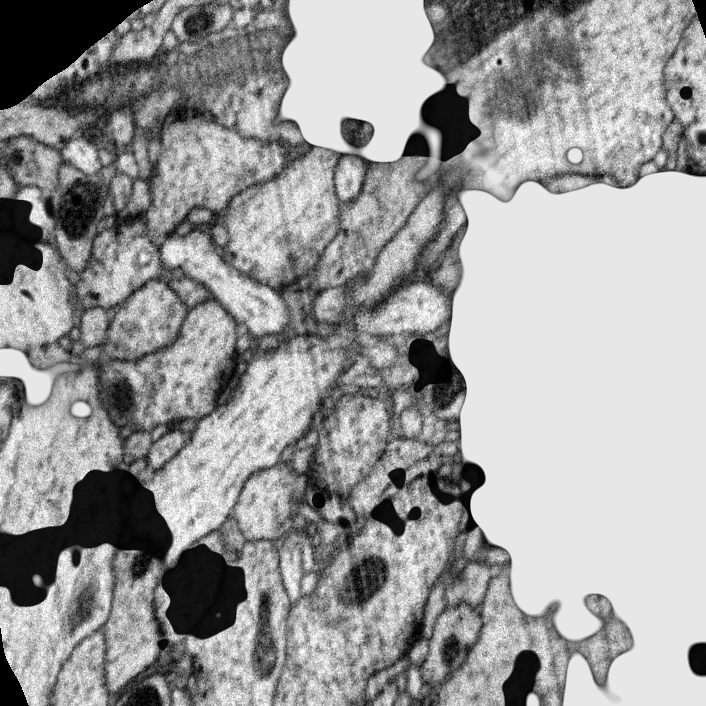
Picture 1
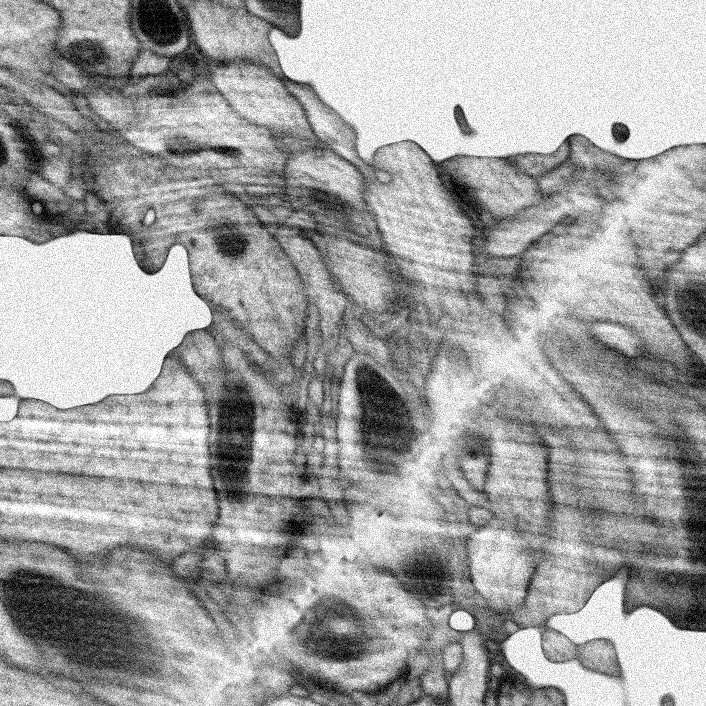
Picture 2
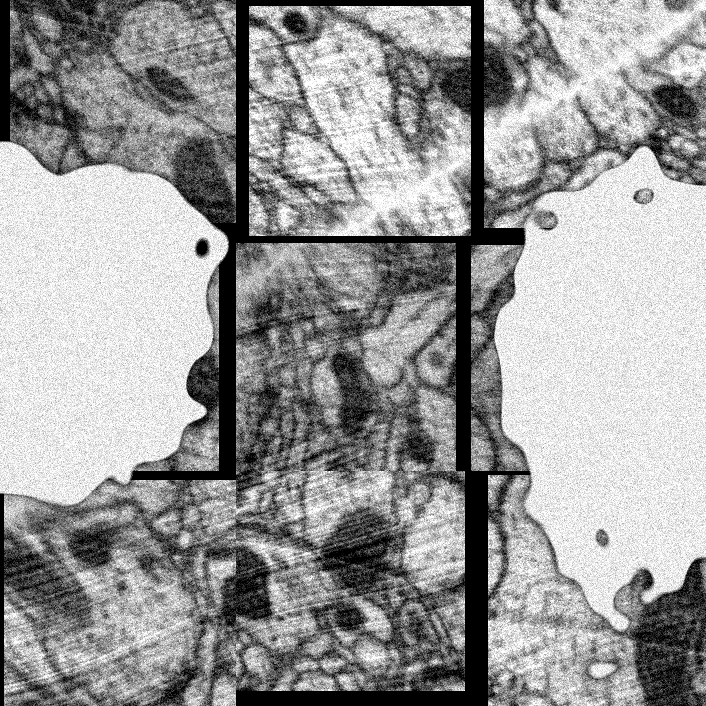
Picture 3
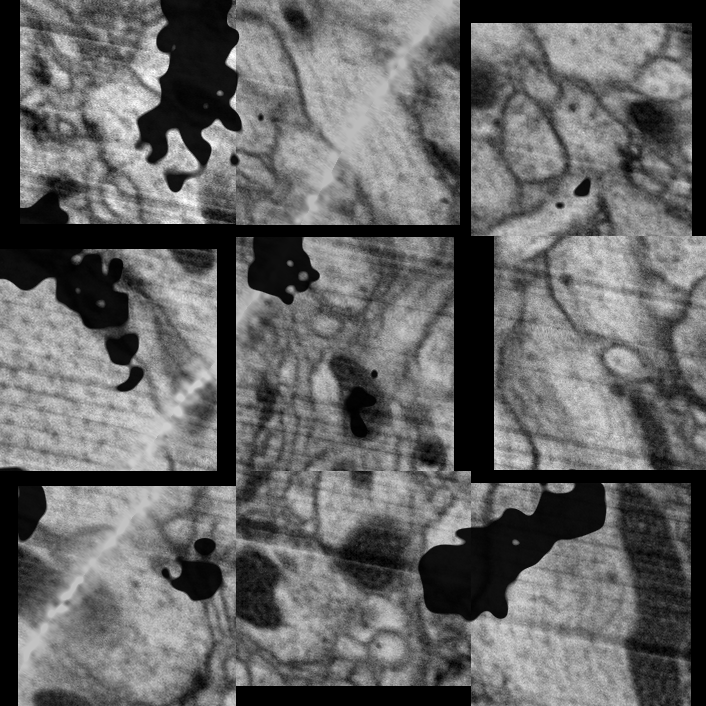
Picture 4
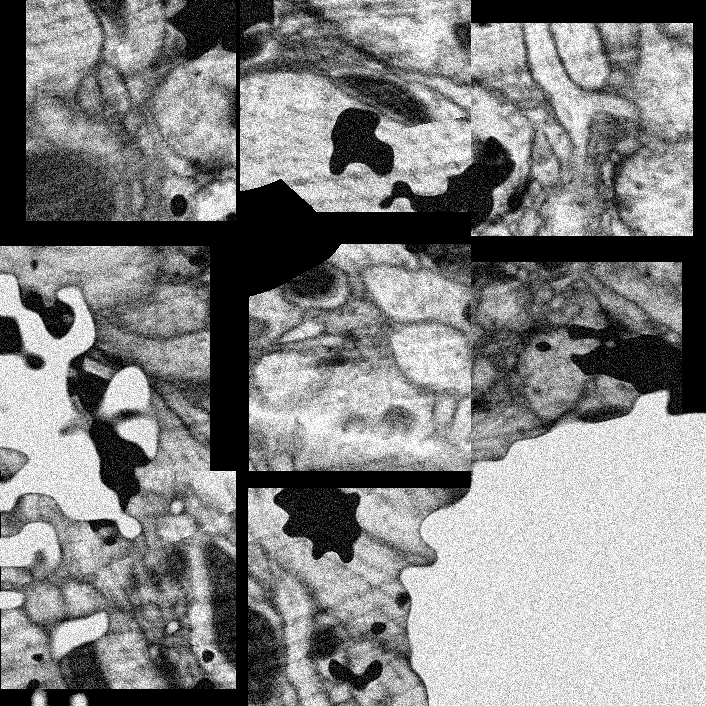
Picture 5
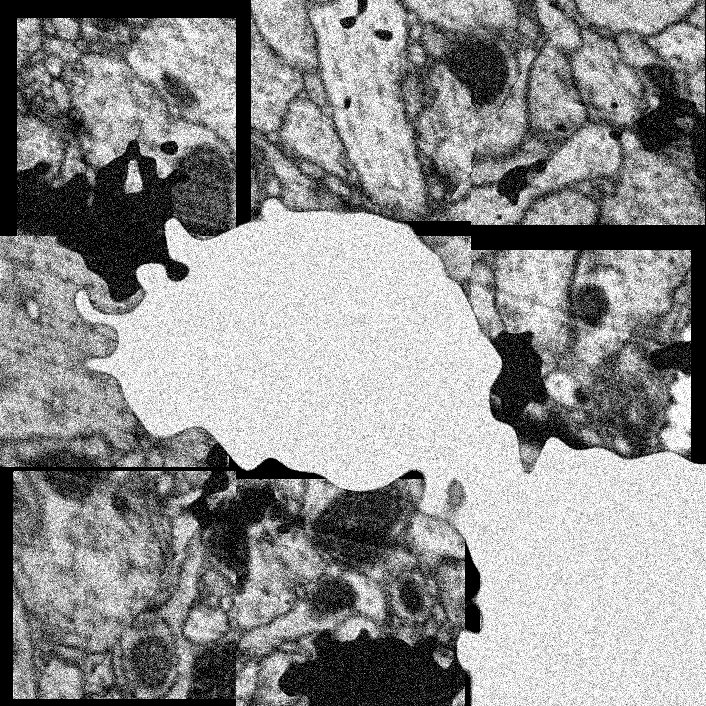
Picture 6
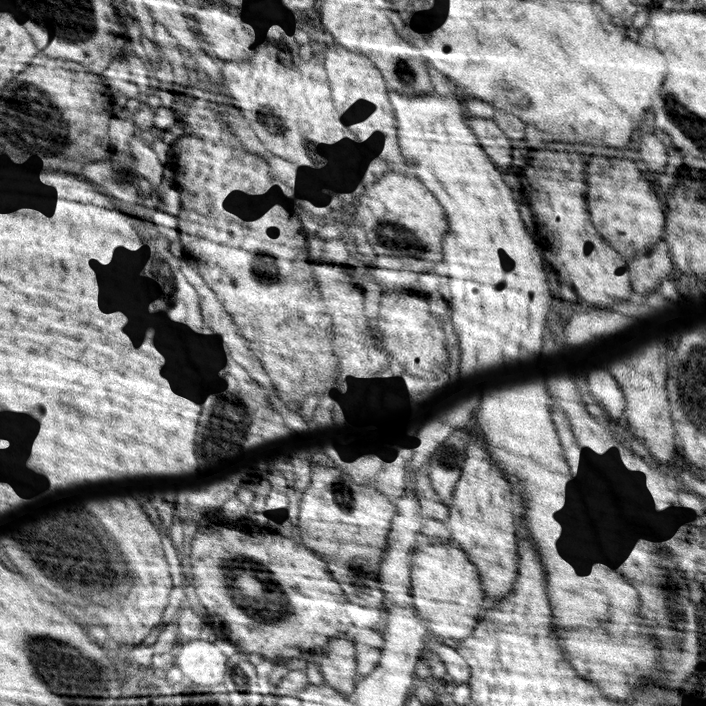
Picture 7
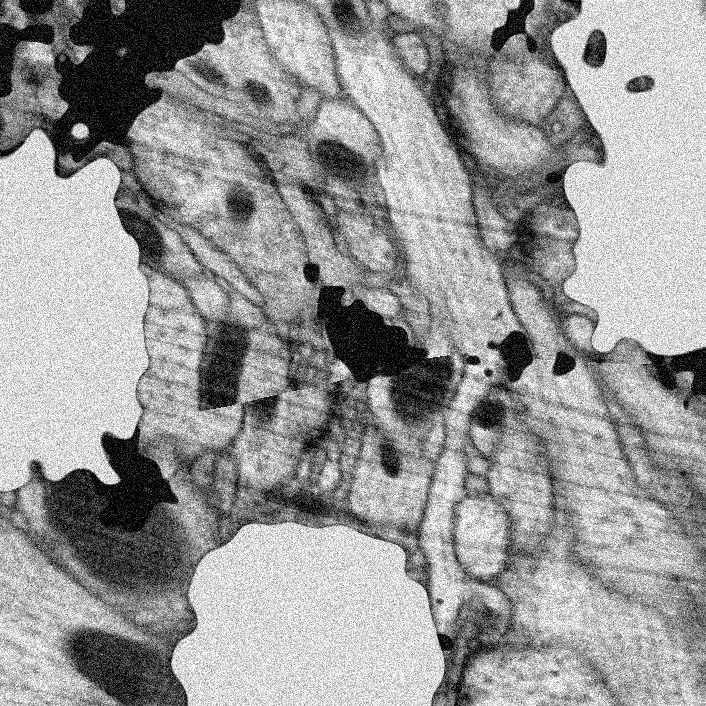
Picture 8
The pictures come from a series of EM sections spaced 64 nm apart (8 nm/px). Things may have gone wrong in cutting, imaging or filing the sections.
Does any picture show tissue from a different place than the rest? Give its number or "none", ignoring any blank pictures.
none

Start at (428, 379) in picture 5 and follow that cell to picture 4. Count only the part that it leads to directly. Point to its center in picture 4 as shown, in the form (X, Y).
(255, 48)

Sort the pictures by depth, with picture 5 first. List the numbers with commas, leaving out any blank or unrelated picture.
5, 8, 7, 2, 1, 4, 3, 6

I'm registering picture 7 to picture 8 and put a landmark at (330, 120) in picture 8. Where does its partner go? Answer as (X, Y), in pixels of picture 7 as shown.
(392, 197)

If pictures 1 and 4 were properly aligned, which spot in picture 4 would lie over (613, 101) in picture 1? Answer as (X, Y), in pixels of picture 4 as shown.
(530, 653)

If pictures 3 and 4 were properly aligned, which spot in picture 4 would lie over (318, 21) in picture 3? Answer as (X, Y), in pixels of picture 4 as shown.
(313, 7)

